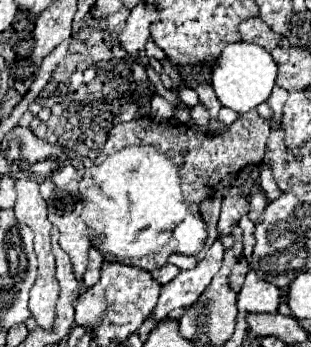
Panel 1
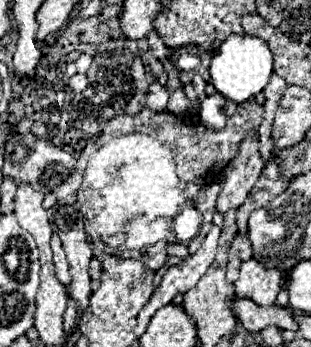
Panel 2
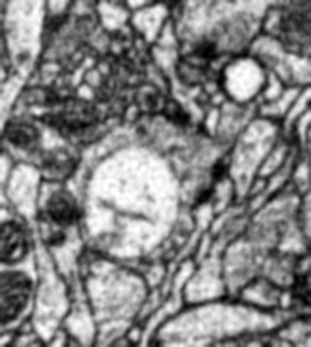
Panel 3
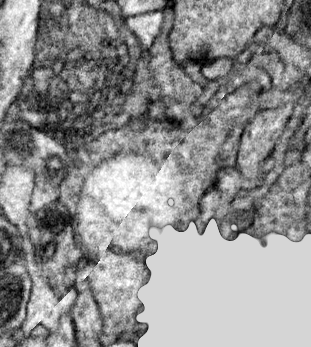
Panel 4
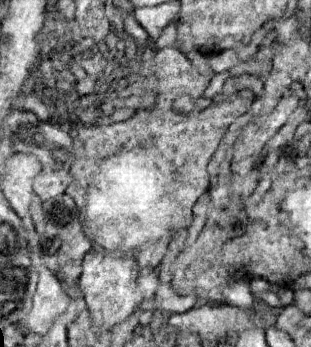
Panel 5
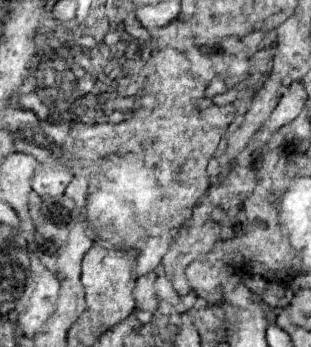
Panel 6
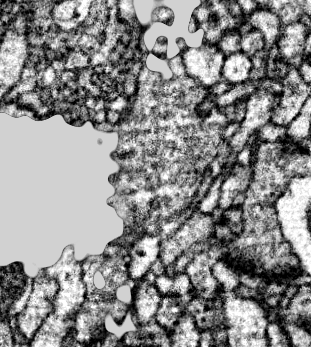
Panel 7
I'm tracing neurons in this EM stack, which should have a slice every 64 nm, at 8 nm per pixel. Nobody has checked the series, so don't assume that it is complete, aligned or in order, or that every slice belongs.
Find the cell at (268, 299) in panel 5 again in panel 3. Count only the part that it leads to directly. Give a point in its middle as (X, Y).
(264, 295)

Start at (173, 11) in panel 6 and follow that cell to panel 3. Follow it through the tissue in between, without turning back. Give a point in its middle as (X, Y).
(148, 21)

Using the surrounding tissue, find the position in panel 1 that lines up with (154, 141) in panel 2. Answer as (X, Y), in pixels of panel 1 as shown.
(157, 151)

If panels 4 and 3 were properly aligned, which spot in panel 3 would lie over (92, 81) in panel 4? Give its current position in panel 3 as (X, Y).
(99, 73)

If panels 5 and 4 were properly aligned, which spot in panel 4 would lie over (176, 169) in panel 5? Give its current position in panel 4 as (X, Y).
(183, 161)

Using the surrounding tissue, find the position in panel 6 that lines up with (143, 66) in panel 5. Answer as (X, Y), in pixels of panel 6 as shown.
(143, 66)

